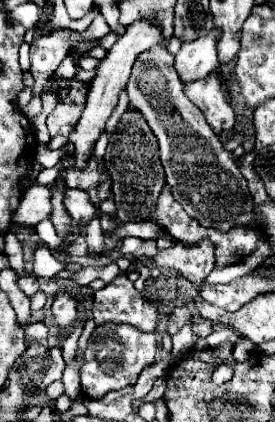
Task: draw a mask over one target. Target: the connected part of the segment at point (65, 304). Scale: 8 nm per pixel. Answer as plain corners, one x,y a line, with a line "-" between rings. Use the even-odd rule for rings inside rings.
60,291
52,301
52,313
59,331
68,331
76,317
76,299
64,291

